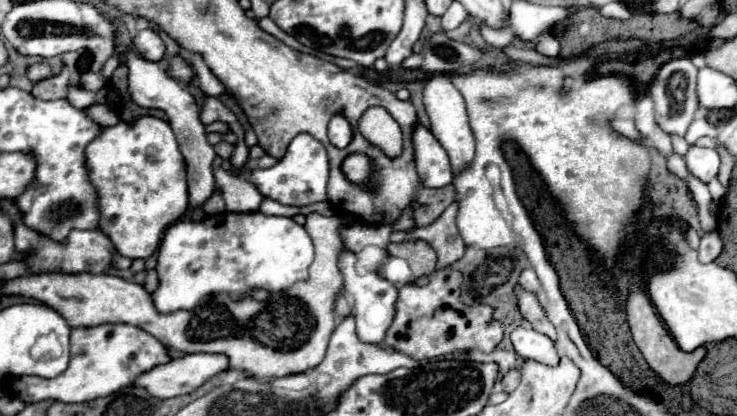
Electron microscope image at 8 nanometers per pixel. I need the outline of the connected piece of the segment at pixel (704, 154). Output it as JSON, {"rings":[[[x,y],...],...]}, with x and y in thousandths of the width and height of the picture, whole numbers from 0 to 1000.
{"rings":[[[938,349],[935,363],[927,373],[927,382],[935,416],[948,425],[954,440],[962,440],[976,411],[976,373],[970,358],[954,358]]]}

